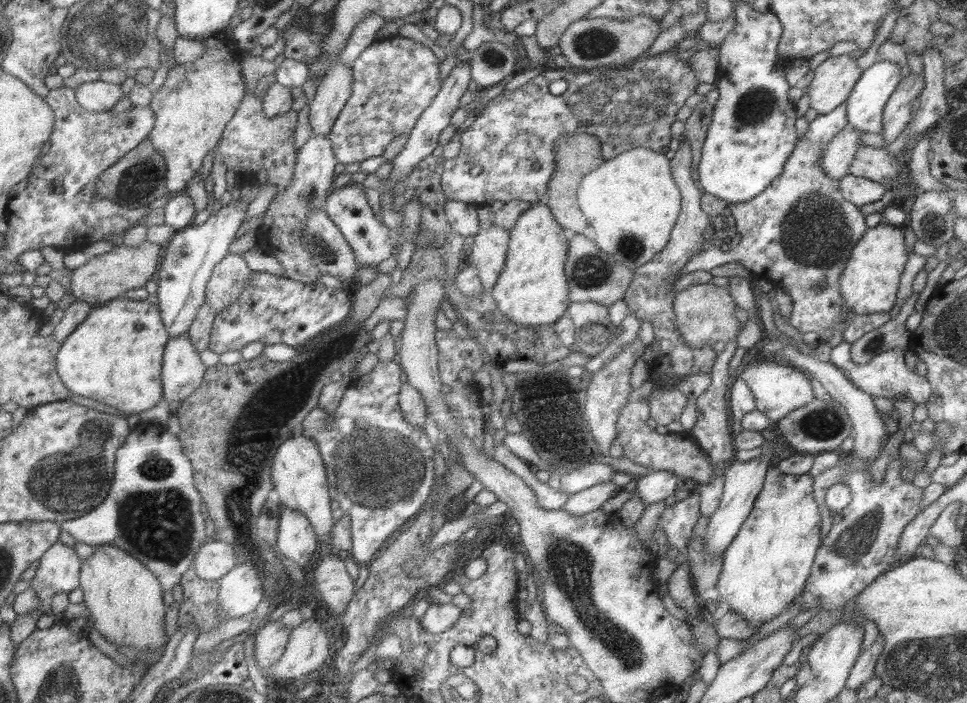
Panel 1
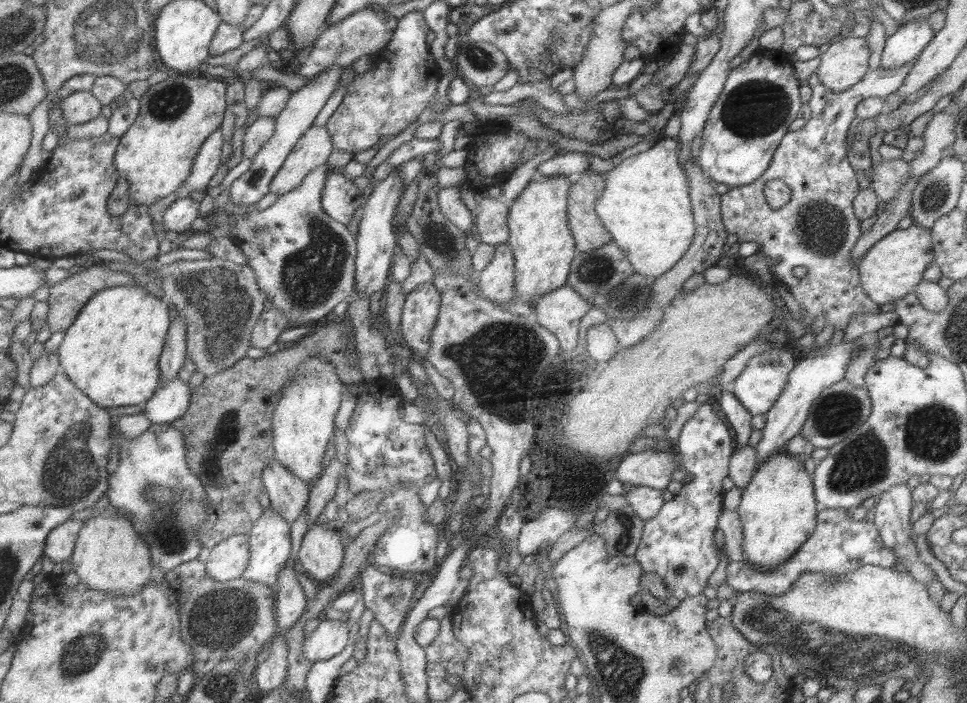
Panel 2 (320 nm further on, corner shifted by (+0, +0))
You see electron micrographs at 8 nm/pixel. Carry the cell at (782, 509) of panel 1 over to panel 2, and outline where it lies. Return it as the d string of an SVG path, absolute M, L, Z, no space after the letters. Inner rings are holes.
M769 456L757 466L742 490L736 513L742 528L743 559L758 569L778 567L815 530L817 510L812 477L802 465L792 456Z

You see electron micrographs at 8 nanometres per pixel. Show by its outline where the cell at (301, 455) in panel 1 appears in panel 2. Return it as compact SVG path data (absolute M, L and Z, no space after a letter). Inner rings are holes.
M323 357L308 358L299 366L299 373L296 376L293 382L285 386L285 394L277 404L274 416L274 447L277 461L285 466L285 470L308 483L317 480L321 475L322 462L328 450L328 442L333 438L336 414L340 409L345 384L341 383L332 363Z

